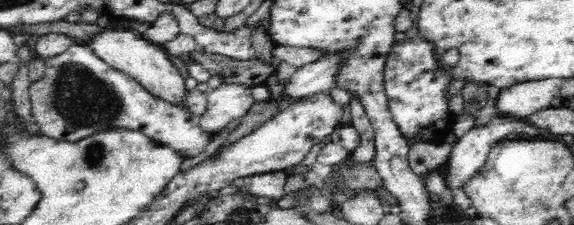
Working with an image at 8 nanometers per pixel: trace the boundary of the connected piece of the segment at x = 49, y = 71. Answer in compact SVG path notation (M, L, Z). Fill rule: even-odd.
M75 43L68 50L55 57L42 58L45 62L45 74L40 81L30 85L31 117L39 126L40 133L53 140L76 143L84 137L98 133L100 129L137 129L158 143L169 145L184 156L194 158L202 154L209 144L210 133L202 130L200 116L182 106L170 105L166 101L152 96L142 85L129 75L114 70L84 43Z

